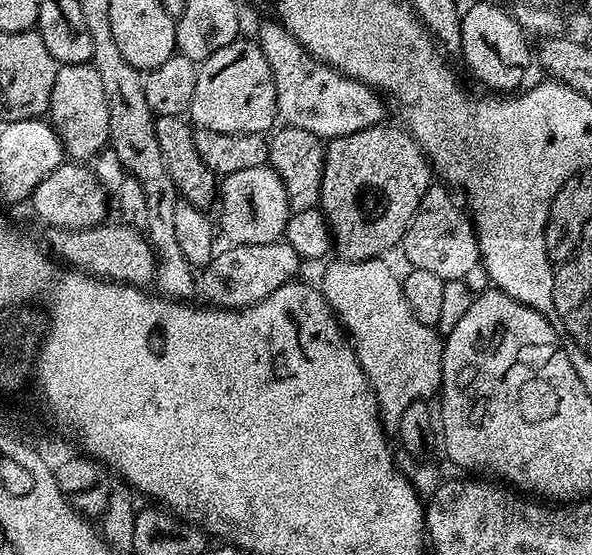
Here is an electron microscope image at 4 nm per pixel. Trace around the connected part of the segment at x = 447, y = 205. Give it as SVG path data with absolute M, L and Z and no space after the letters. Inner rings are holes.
M444 184L429 186L426 196L422 196L422 204L410 220L402 243L404 258L409 262L407 265L411 269L422 268L426 272L442 276L445 280L462 280L466 272L480 262L476 228L472 224L469 211L461 203L461 207L456 203L455 196L457 197Z

